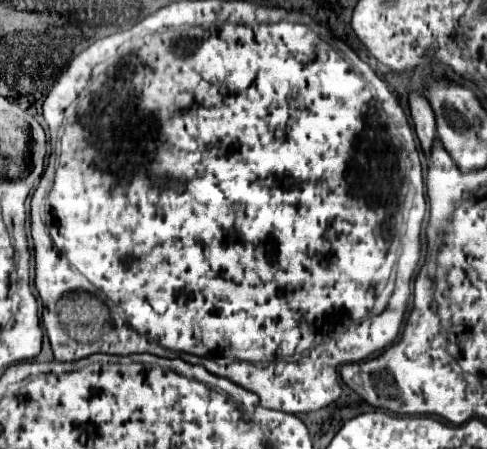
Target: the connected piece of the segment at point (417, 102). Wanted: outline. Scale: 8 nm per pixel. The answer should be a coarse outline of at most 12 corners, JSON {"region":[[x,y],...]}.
{"region":[[410,93],[408,105],[416,135],[430,155],[436,137],[434,111],[426,97]]}

